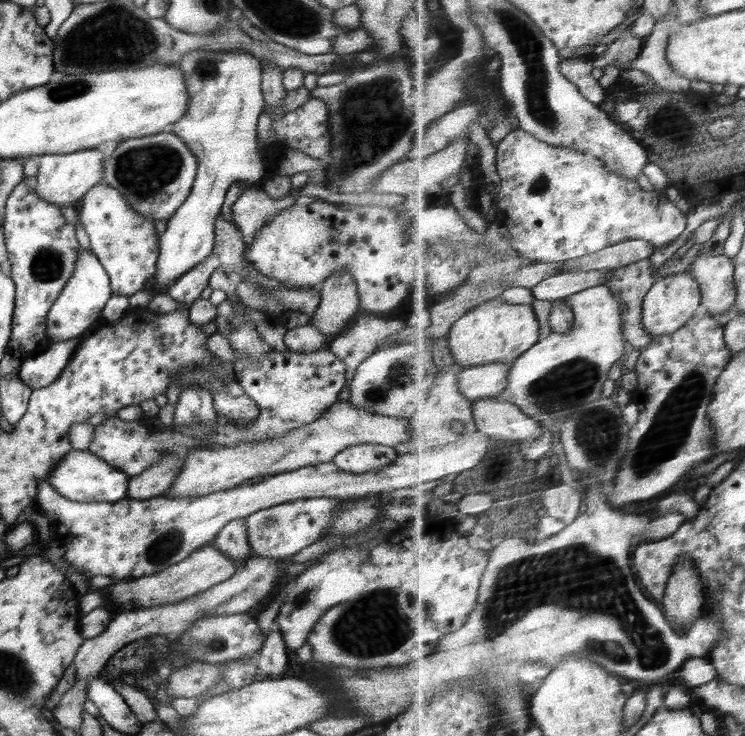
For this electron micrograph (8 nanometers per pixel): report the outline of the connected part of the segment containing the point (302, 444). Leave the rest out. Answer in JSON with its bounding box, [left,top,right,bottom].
[165,400,412,496]

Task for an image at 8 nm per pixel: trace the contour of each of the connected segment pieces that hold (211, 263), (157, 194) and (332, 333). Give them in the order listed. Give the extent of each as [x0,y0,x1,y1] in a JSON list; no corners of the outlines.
[[166,252,220,304],[104,132,198,222],[311,274,359,342]]

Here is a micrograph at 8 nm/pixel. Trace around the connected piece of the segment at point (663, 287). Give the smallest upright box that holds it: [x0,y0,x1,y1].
[643,272,703,338]

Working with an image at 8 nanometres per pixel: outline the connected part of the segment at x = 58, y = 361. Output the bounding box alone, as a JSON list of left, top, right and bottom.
[17,338,80,390]

